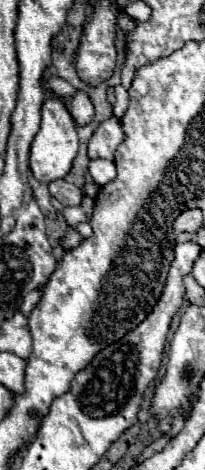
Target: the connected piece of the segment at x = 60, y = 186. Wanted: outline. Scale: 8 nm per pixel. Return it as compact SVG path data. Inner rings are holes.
M54 180L48 184L48 190L54 198L58 198L64 206L78 206L82 200L82 190L66 180Z

